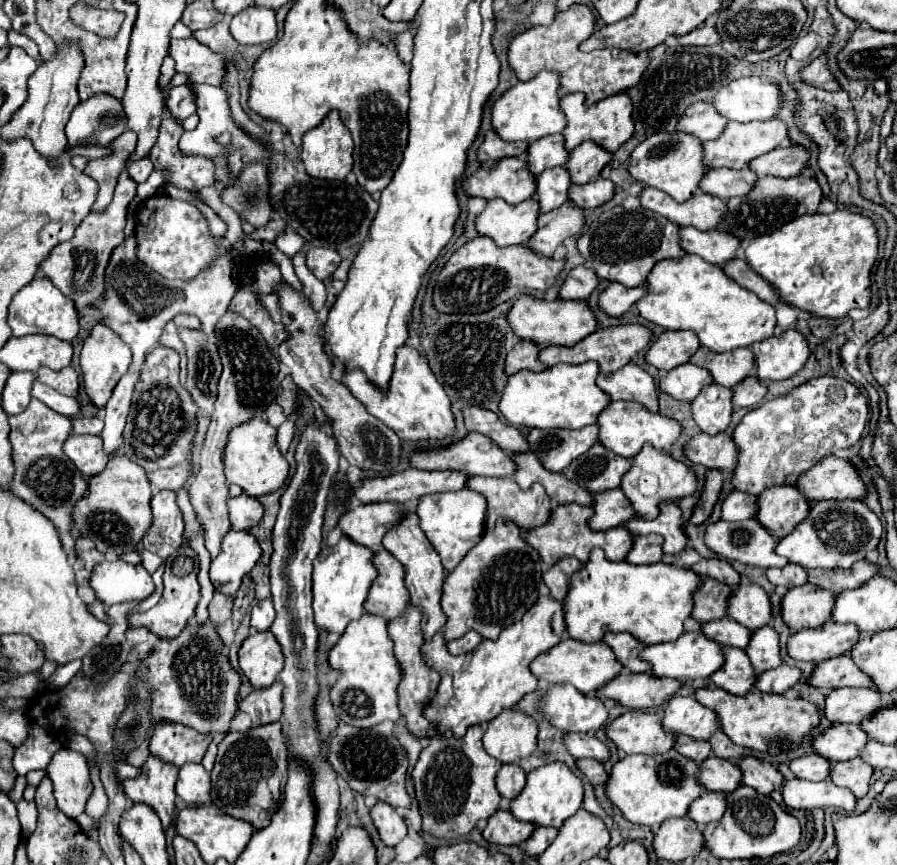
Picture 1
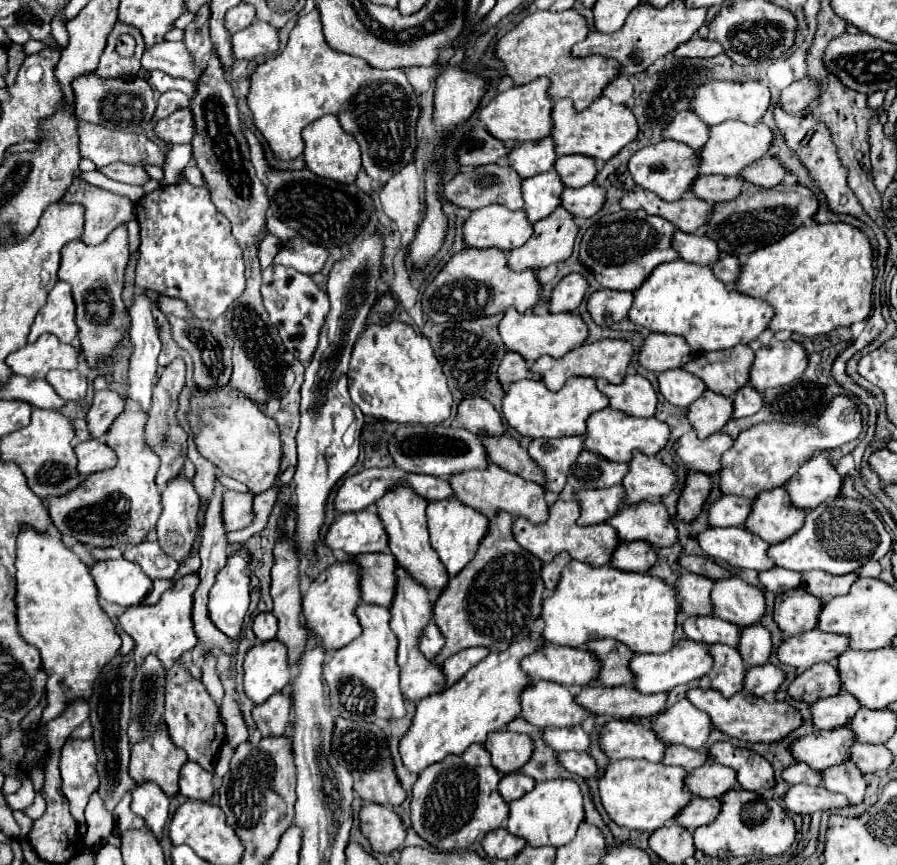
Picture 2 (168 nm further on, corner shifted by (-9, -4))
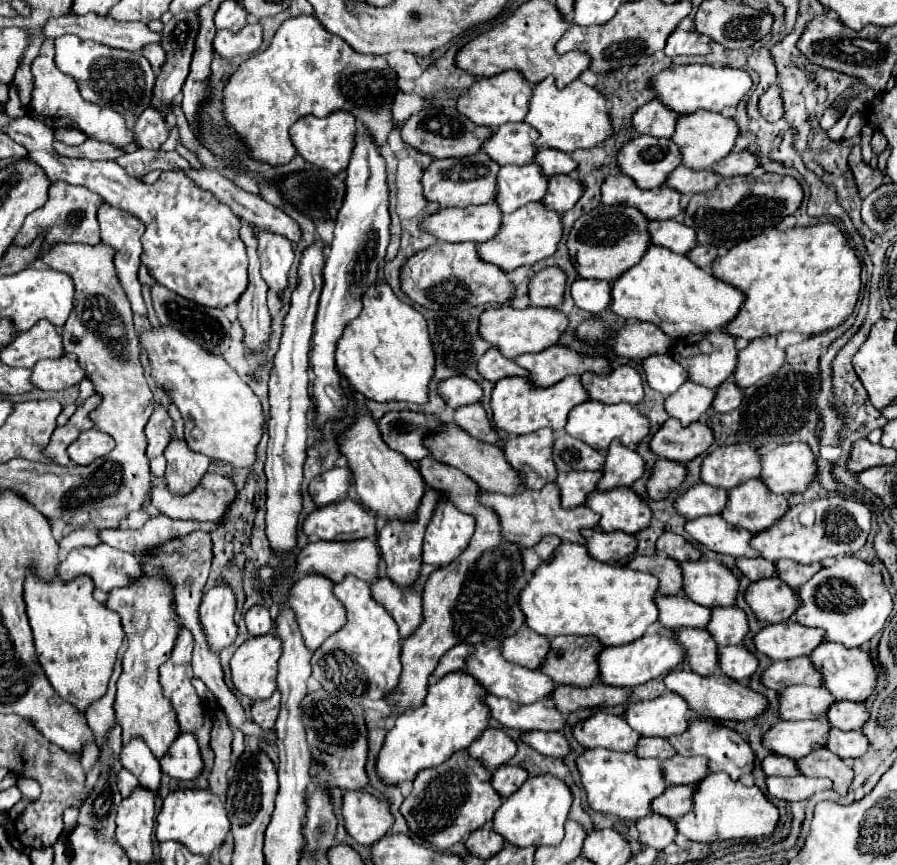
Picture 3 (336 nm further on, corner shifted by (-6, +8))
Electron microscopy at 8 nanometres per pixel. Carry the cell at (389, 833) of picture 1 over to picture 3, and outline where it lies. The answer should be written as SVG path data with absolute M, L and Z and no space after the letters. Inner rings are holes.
M360 790L344 792L342 816L346 832L364 846L380 840L394 824L394 816L390 814L388 804Z

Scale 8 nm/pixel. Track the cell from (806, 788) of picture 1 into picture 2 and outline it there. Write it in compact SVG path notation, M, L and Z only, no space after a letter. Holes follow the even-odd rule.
M797 784L791 786L785 794L785 806L787 810L795 814L813 814L817 810L829 810L829 808L845 808L849 806L849 800L841 794L829 792L823 786L805 786Z

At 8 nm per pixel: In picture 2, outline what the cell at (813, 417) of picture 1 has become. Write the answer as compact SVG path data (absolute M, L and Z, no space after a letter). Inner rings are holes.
M845 394L833 396L815 422L761 422L741 432L729 452L723 456L719 488L725 495L755 500L761 492L785 486L789 478L819 452L839 448L863 432L859 406Z

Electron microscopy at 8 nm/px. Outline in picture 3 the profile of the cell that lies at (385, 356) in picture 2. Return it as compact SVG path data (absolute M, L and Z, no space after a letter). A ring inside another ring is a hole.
M372 284L362 294L360 316L346 324L336 344L336 366L348 378L350 388L362 394L364 398L376 402L390 402L390 400L404 400L416 404L428 402L428 384L434 372L434 350L428 338L424 316L418 310L414 310L408 302L398 300L388 284Z

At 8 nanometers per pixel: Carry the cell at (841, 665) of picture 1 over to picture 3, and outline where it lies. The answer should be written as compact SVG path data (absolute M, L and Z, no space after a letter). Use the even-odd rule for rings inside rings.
M798 656L784 662L772 662L760 676L760 682L766 688L780 692L780 688L792 684L806 684L806 686L822 686L822 676L812 668L810 658Z

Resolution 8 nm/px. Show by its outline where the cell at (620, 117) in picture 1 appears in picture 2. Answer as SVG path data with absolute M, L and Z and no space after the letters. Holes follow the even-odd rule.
M607 96L597 98L587 110L577 112L573 100L561 98L555 102L553 108L553 140L555 140L555 152L557 156L565 154L585 154L595 160L607 162L613 158L621 148L625 148L629 142L637 138L637 120L633 112L625 104L613 104Z

